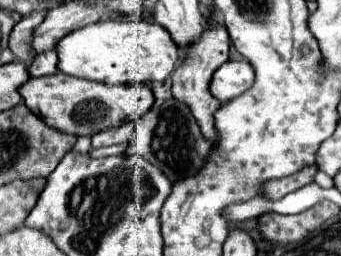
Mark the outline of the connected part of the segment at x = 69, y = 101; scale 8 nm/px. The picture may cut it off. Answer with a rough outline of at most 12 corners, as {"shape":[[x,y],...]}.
{"shape":[[62,72],[20,86],[28,110],[74,136],[140,120],[148,84]]}

